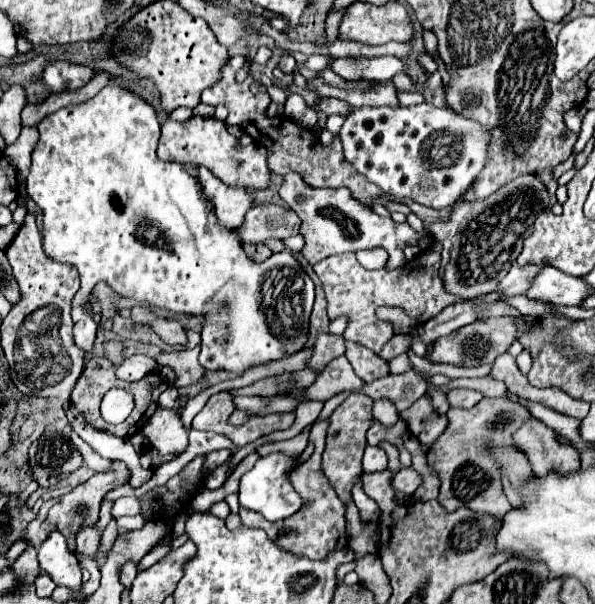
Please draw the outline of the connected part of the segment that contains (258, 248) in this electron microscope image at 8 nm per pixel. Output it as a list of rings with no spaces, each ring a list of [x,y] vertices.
[[[245,244],[243,250],[247,252],[247,256],[253,260],[253,262],[265,262],[269,256],[271,256],[271,250],[265,246],[265,244]]]

